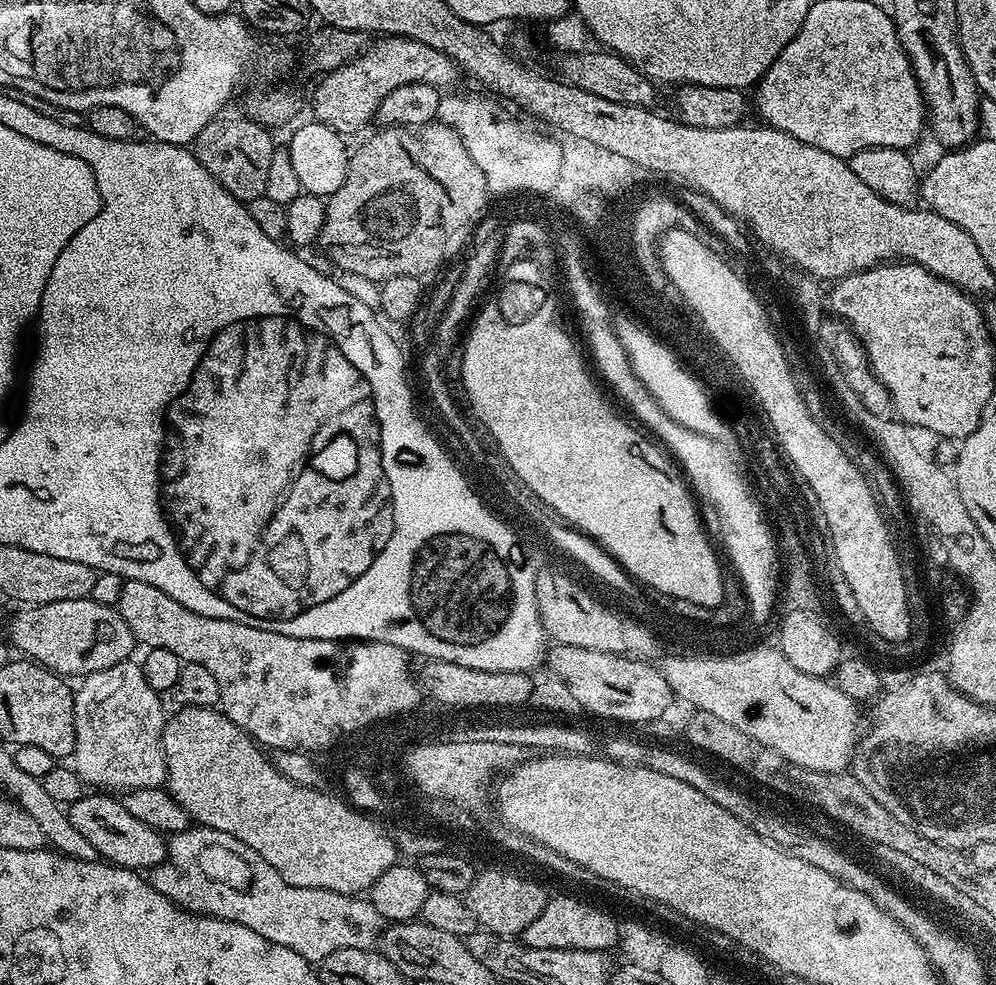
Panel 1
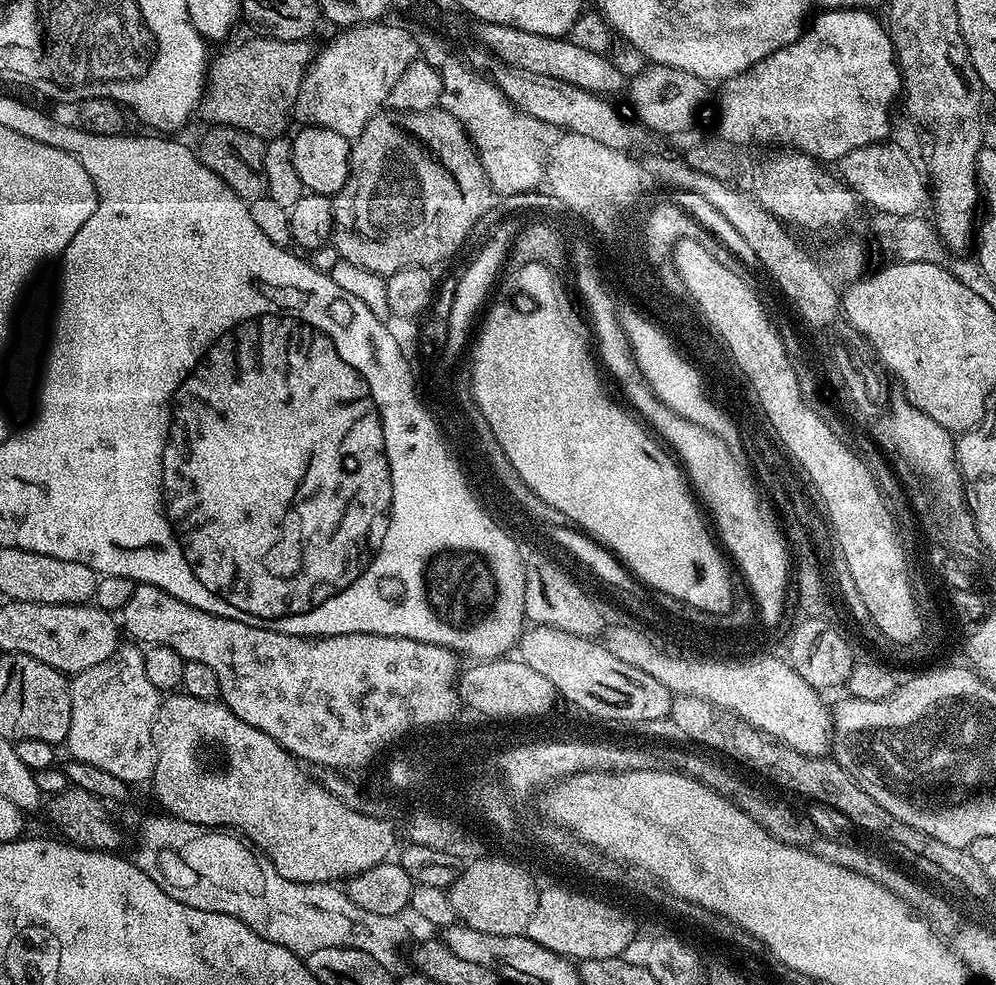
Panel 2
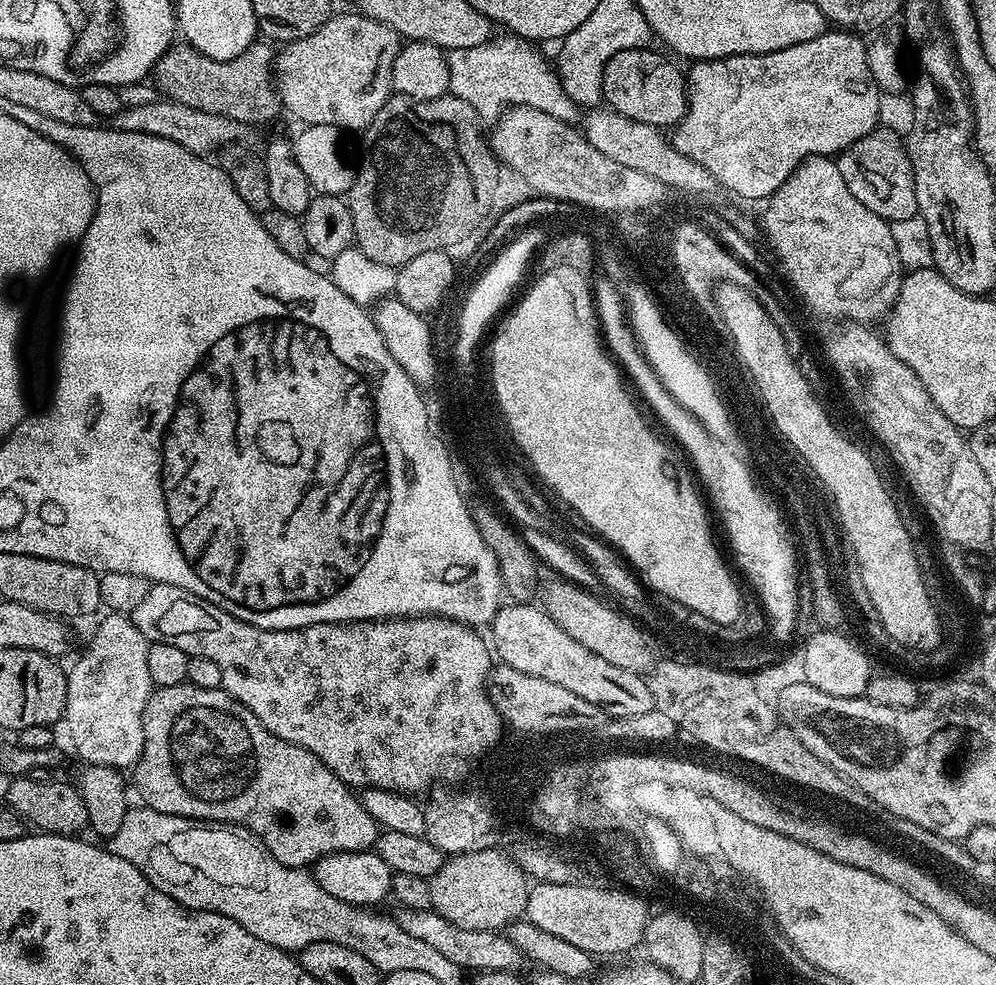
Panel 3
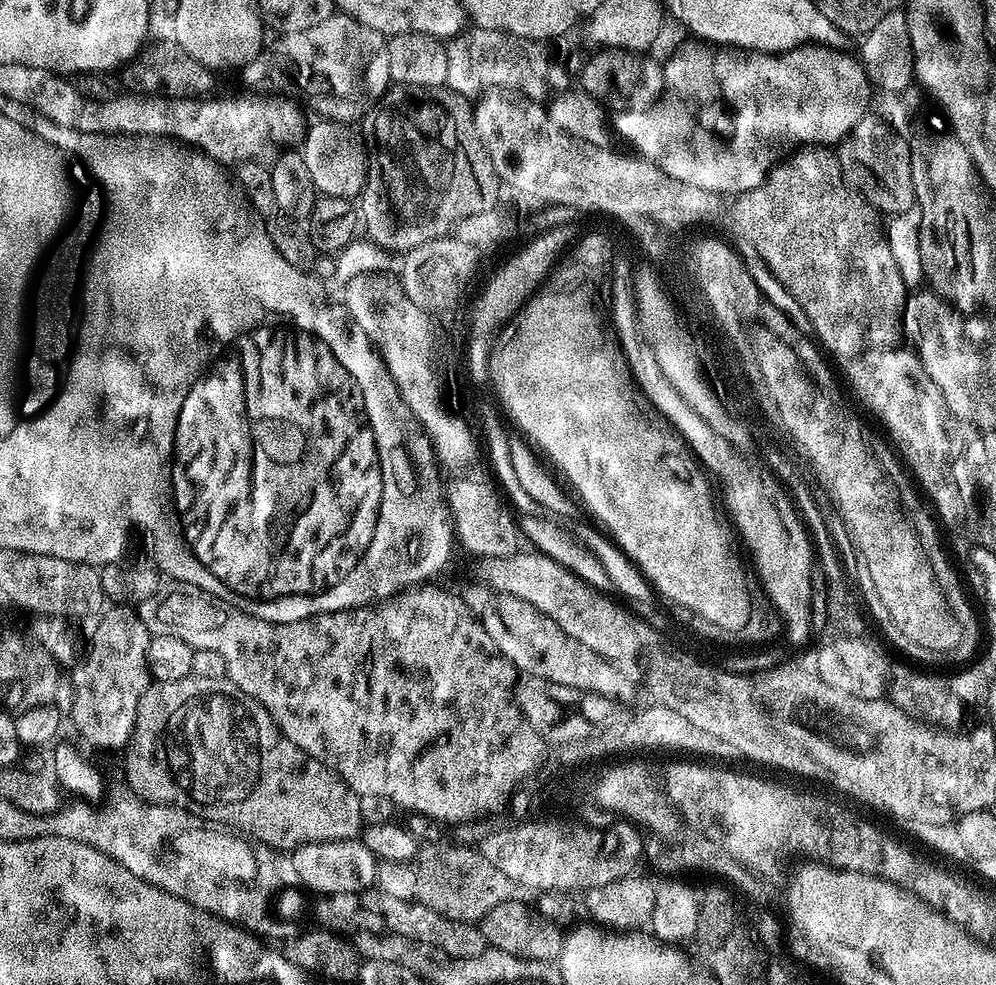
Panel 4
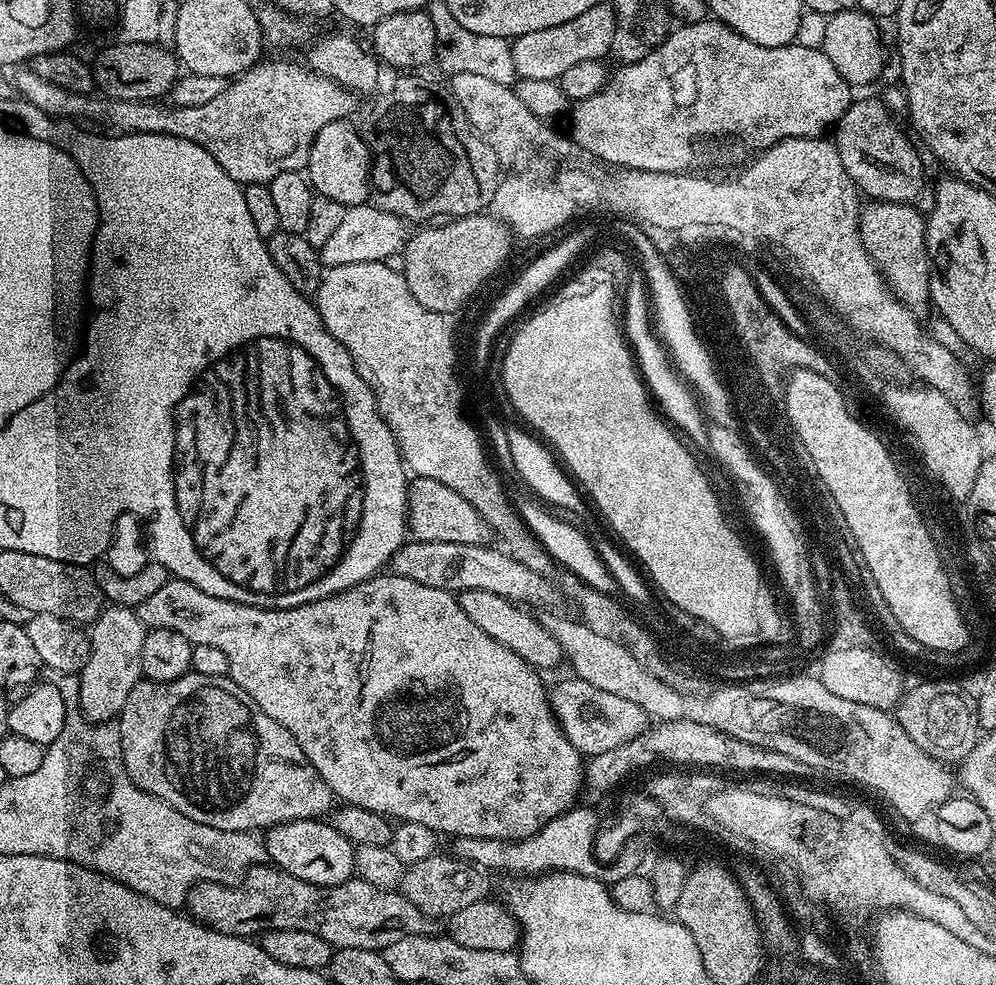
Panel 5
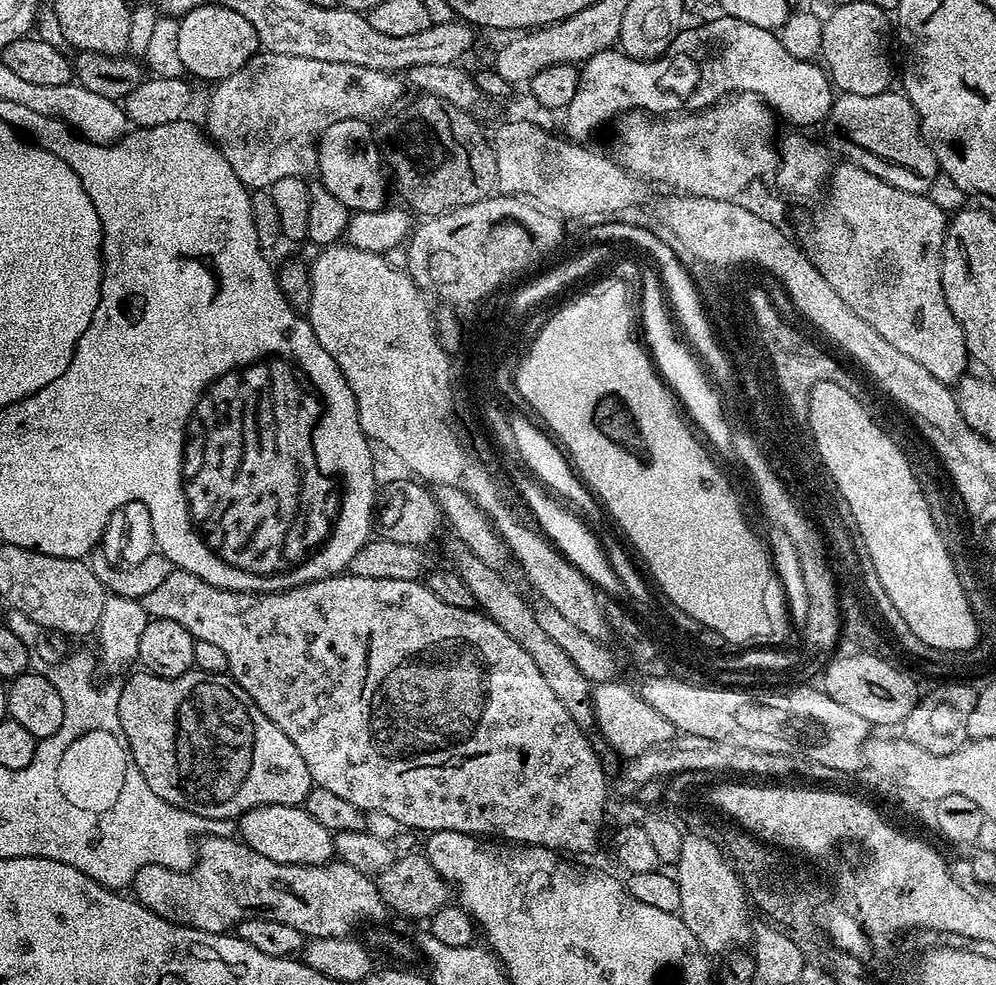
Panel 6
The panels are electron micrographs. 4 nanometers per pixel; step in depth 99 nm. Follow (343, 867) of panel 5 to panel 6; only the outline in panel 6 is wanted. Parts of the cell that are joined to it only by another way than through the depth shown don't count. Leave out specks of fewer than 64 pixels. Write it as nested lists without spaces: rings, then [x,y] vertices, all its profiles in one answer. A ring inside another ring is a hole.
[[[271,804],[250,810],[244,816],[239,817],[238,836],[250,846],[250,850],[258,850],[258,854],[263,854],[273,862],[318,866],[319,864],[327,864],[334,856],[333,833],[328,832],[326,826],[322,826],[322,822],[314,822],[314,818],[310,818],[306,809],[295,804]]]

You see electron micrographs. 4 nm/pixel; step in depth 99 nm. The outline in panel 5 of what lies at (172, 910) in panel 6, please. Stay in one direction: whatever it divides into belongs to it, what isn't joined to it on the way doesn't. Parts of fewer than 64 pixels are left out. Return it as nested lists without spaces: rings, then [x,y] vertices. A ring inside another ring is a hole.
[[[275,866],[264,867],[249,868],[243,877],[245,880],[241,888],[232,888],[236,886],[228,882],[205,882],[196,885],[188,893],[187,911],[207,928],[213,928],[222,934],[252,938],[274,928],[306,930],[306,934],[318,934],[318,938],[326,938],[326,942],[330,942],[333,949],[357,948],[379,952],[394,942],[402,942],[402,938],[407,936],[423,936],[433,931],[433,921],[425,916],[422,910],[418,910],[414,902],[404,897],[403,891],[378,890],[370,886],[370,882],[359,878],[353,878],[338,886],[314,886],[302,878],[294,878],[294,874],[281,872]]]

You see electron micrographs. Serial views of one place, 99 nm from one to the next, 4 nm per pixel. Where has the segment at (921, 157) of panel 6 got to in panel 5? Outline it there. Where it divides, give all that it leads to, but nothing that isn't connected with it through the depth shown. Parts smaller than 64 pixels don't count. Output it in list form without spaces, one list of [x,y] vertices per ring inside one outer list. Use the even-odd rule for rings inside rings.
[[[860,100],[849,104],[844,116],[834,126],[834,143],[842,162],[847,164],[848,171],[859,173],[860,164],[869,164],[876,177],[872,184],[863,185],[865,197],[873,201],[895,200],[897,202],[915,201],[921,188],[925,187],[924,164],[916,153],[916,148],[904,137],[902,129],[896,125],[894,117],[880,100]]]

